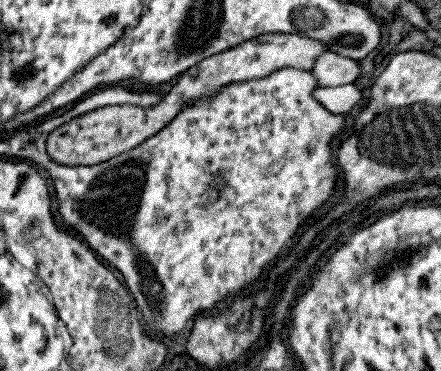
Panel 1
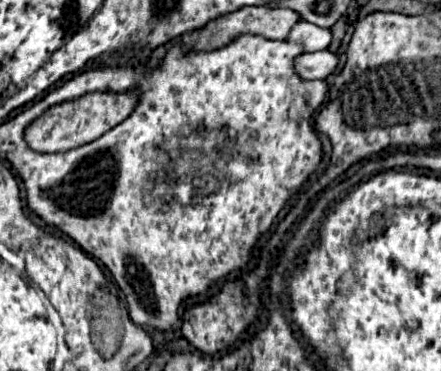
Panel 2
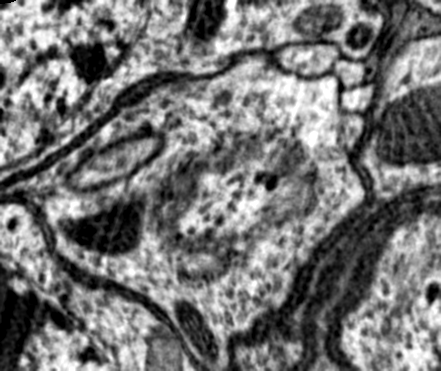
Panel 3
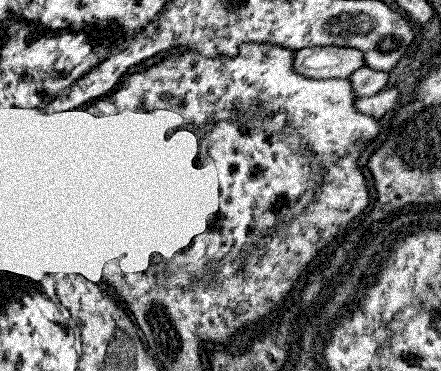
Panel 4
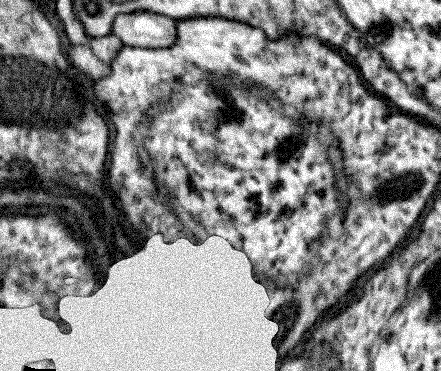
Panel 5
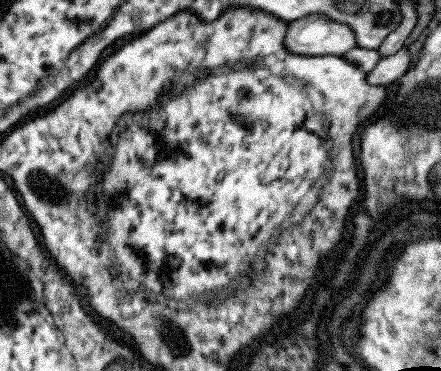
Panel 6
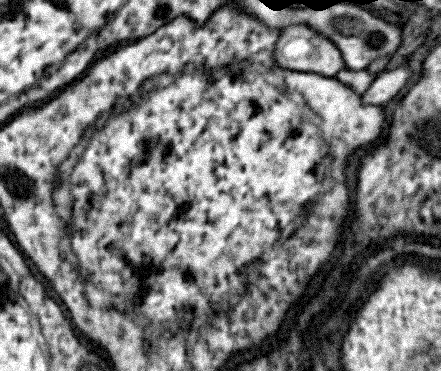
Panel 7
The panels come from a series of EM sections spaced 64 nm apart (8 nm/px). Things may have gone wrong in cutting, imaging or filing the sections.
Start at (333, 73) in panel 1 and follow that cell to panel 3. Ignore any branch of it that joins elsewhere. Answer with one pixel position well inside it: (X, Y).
(350, 75)

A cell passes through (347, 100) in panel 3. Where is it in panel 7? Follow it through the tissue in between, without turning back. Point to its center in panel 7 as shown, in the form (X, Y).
(390, 84)

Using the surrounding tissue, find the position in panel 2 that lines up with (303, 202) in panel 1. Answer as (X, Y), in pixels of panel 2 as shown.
(281, 172)

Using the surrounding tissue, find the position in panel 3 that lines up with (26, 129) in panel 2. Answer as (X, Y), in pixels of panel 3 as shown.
(60, 174)

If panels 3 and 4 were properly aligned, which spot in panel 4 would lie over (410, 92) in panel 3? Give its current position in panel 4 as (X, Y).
(424, 105)

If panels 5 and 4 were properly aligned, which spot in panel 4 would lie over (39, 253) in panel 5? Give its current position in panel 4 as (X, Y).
(432, 283)

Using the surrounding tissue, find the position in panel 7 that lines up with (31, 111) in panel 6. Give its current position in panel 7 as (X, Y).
(17, 114)

